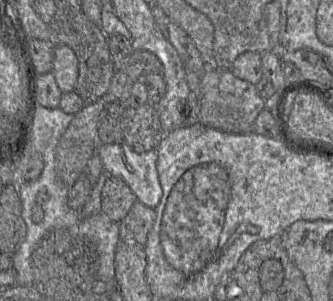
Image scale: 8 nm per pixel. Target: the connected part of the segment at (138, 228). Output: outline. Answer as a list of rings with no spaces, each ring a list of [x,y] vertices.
[[[136,201],[119,223],[120,240],[144,246],[155,219],[156,210],[154,208]]]

